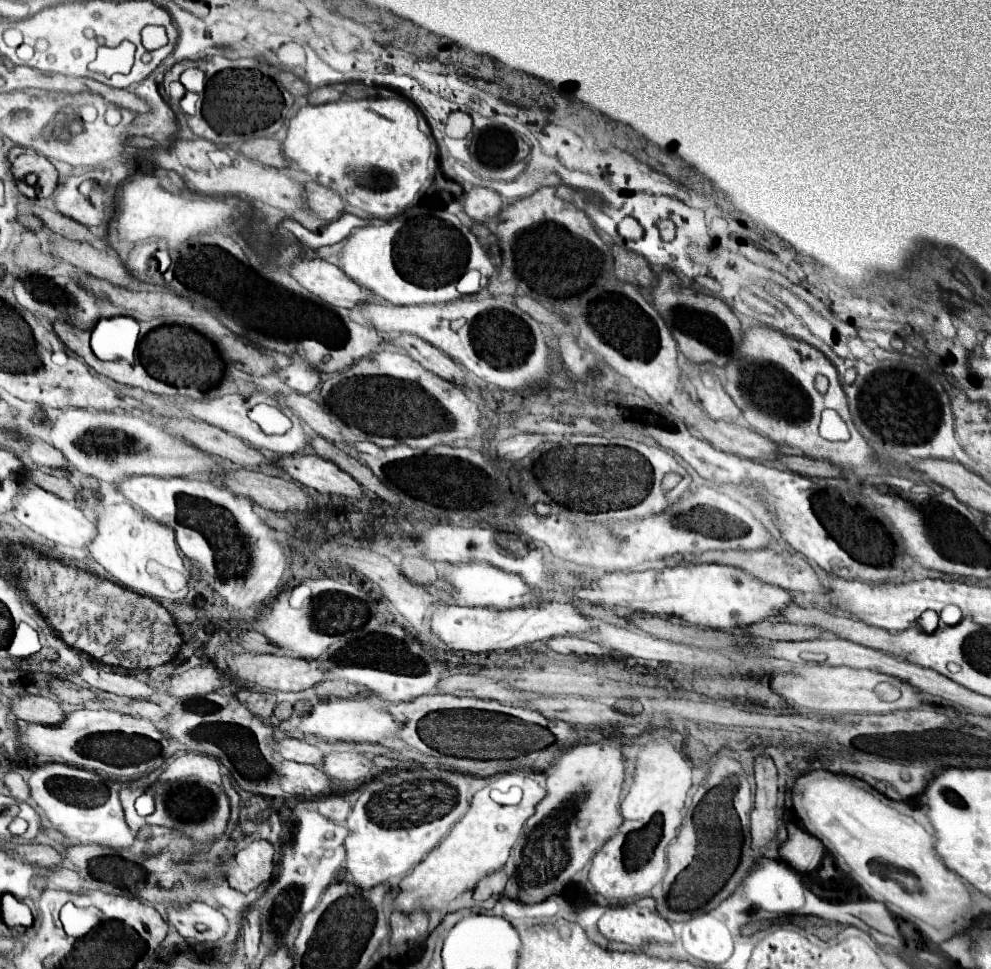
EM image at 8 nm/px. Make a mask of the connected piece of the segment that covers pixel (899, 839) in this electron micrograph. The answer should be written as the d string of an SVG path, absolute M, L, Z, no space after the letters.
M811 771L797 779L793 787L793 809L801 825L815 835L835 857L839 855L873 891L883 895L885 901L901 907L913 917L933 925L935 929L949 927L965 917L971 907L971 895L959 875L949 871L935 851L935 837L927 833L911 817L897 813L889 807L887 799L873 791L867 783L849 775L835 775L829 771Z

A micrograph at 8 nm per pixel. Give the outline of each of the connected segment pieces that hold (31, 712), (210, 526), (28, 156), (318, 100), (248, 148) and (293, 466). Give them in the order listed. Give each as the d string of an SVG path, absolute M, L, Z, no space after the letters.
M35 697L35 707L21 707L27 709L25 717L19 717L29 723L39 723L39 725L49 725L49 723L61 723L65 717L63 707L47 697Z
M131 477L119 485L121 493L131 501L131 505L141 511L147 519L153 519L161 525L167 525L175 531L177 545L191 559L195 567L207 577L207 583L213 591L233 609L247 611L265 605L271 601L281 589L283 575L287 569L287 549L275 537L275 531L261 521L261 517L253 511L253 503L247 497L239 497L231 493L225 485L209 479L185 479L185 477Z
M13 147L9 151L9 163L13 167L13 175L17 187L29 199L47 199L57 187L59 173L51 165L51 161L33 149Z
M319 87L315 91L311 91L309 101L311 105L321 105L321 103L329 103L329 101L337 101L343 97L343 91L335 89L335 87Z
M251 139L241 145L241 153L253 161L269 167L287 167L289 161L281 151L281 141L277 139Z
M293 455L279 461L279 467L287 471L295 481L311 487L323 495L341 495L349 501L361 501L367 497L363 487L333 461L317 455Z

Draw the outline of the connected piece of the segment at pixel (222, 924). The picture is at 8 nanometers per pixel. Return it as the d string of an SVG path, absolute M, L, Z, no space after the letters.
M191 903L183 909L169 907L169 923L185 937L199 943L217 941L227 935L227 919L207 903Z

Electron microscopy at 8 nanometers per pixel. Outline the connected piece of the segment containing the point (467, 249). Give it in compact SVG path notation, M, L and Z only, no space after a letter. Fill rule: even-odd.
M419 205L379 227L369 225L357 229L357 233L343 241L337 255L337 265L355 279L355 283L393 305L455 301L461 297L455 285L465 271L477 269L485 281L489 281L495 273L483 245L467 225L445 209ZM429 221L433 221L433 227Z

